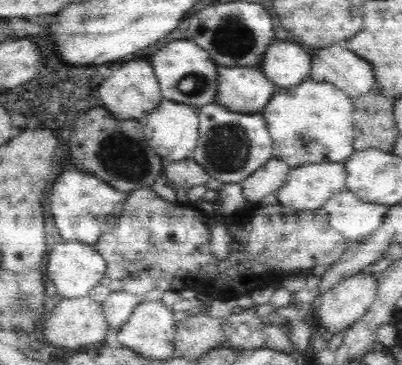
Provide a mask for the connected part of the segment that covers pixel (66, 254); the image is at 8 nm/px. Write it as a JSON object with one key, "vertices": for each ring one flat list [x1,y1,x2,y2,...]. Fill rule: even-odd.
{"vertices":[[57,242,48,254,48,263,46,264,46,276,54,282,58,288,58,294,64,298,78,298,86,296,90,290,102,283,102,278,106,276,107,262,94,249,94,245,86,242]]}

